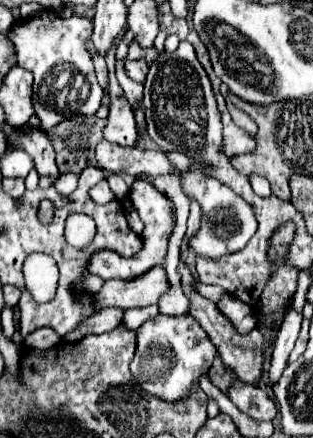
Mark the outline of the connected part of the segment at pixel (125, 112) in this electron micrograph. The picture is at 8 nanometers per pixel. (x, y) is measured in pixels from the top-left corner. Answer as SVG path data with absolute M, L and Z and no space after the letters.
M124 27L115 39L113 47L104 57L108 68L111 106L109 107L107 125L103 127L103 137L107 141L111 141L111 143L133 147L135 139L137 139L137 127L135 127L135 119L133 119L133 109L131 109L131 105L129 105L129 101L127 101L127 97L125 97L120 84L117 83L117 77L115 77L116 49L126 31Z

